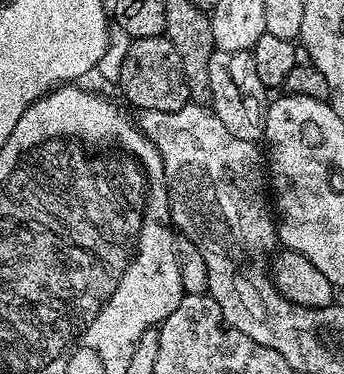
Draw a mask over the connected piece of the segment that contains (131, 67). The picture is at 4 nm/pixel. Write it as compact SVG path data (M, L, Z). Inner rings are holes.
M166 34L158 35L157 37L145 37L144 39L131 39L129 45L131 48L123 55L123 64L119 67L119 83L123 86L123 95L129 102L135 106L135 109L139 111L176 111L182 107L186 107L191 99L191 90L189 85L185 81L185 73L183 72L183 66L181 65L181 57L177 53L177 49L173 49L173 41L169 41Z

